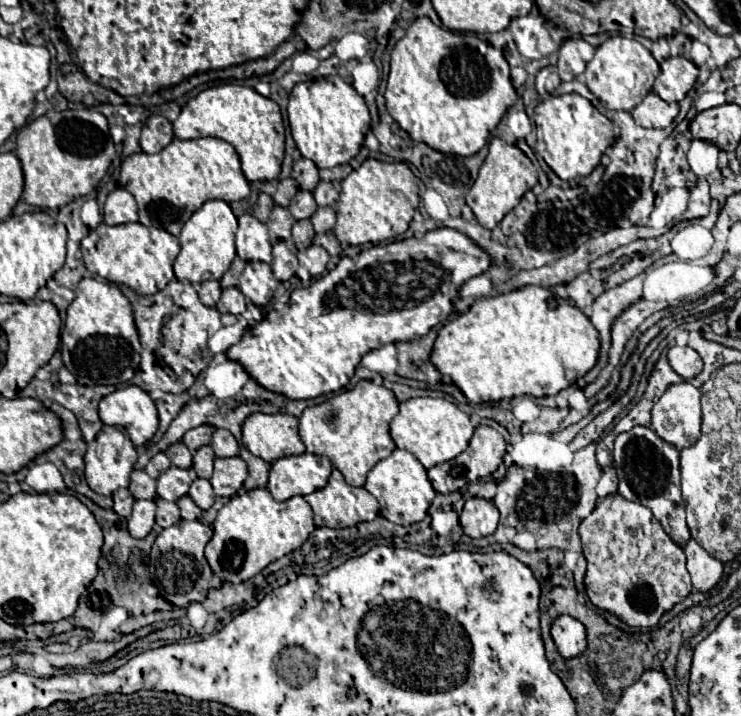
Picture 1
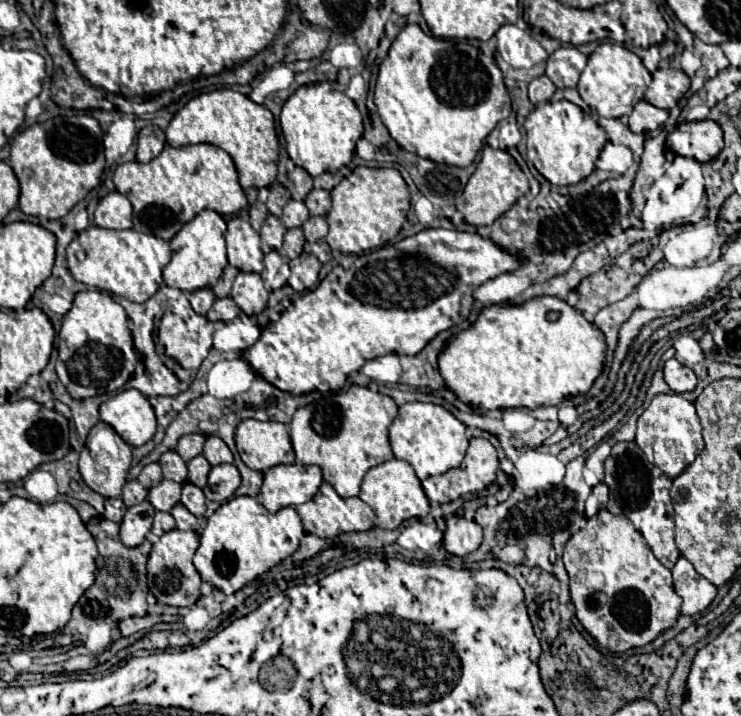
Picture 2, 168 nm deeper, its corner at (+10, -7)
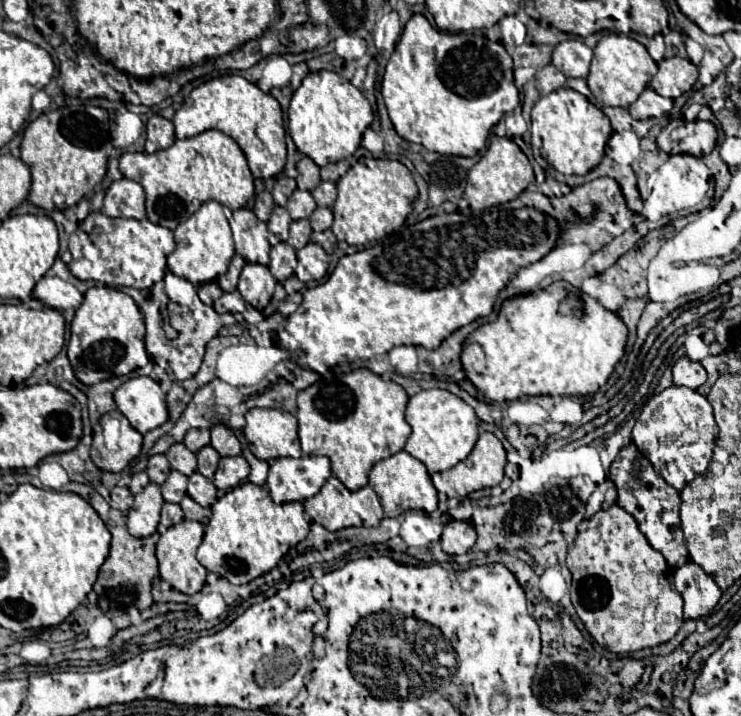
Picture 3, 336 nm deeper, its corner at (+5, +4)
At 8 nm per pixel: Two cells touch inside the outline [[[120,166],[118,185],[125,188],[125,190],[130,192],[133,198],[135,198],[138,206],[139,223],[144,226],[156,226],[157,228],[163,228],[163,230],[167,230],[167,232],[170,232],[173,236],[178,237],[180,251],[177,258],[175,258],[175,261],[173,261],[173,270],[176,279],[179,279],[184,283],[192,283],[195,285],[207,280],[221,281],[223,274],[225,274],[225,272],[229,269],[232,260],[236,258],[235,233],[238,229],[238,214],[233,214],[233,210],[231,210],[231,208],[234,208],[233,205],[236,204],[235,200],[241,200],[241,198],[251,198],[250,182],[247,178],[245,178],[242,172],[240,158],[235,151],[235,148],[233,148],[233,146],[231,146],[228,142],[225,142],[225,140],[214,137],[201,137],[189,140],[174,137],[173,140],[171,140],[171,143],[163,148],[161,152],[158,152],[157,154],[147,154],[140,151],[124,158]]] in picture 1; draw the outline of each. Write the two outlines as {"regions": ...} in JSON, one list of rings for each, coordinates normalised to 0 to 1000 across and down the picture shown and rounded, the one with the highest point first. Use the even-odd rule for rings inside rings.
{"regions":[[[[235,191],[217,212],[198,215],[189,211],[167,221],[162,232],[159,258],[169,263],[182,277],[188,311],[194,316],[220,318],[236,331],[242,331],[250,310],[275,282],[294,278],[317,286],[317,279],[339,277],[337,254],[327,240],[324,221],[317,207],[296,193],[271,191],[251,196]]],[[[281,279],[250,310],[240,331],[242,356],[233,365],[238,390],[263,398],[279,391],[298,392],[313,363],[318,360],[317,325],[321,320],[321,299],[314,299],[312,291],[316,291],[314,285],[301,279]]]]}

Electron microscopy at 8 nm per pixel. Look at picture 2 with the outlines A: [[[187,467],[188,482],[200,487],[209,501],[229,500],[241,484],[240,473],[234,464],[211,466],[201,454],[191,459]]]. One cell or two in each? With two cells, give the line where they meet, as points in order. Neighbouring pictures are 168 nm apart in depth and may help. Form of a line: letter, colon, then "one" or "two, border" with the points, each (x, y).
A: two, border (211, 466), (207, 475), (207, 482), (202, 489)

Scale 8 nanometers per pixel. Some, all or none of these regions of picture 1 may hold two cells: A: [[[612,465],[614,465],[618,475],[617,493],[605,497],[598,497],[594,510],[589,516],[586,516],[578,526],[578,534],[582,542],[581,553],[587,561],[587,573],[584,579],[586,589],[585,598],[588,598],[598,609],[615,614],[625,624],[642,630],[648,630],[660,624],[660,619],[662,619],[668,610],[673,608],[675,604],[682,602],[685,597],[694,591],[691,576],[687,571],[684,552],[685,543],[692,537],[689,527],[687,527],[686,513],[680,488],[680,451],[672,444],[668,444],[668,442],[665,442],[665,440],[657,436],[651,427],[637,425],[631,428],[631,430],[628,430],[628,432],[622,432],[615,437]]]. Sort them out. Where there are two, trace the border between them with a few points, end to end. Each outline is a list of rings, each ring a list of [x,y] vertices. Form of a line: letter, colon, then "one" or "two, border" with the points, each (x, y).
A: two, border (617, 493), (633, 501), (643, 503), (660, 523), (664, 531), (683, 547)

